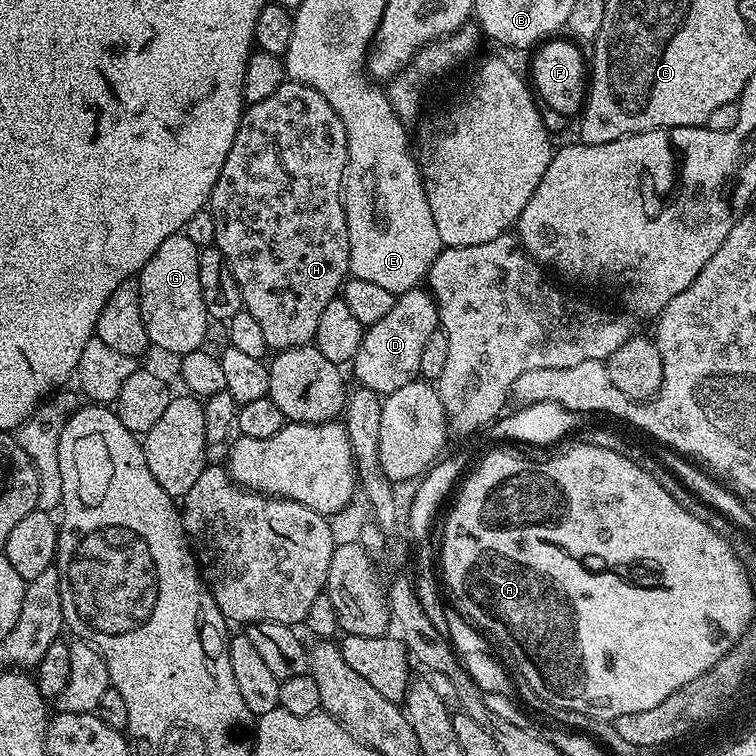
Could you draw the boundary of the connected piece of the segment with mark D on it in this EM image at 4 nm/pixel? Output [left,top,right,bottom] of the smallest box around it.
[350,286,440,394]

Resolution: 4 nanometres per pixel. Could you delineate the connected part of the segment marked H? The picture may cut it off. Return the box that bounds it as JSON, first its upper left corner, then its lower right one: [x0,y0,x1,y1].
[210,80,350,350]

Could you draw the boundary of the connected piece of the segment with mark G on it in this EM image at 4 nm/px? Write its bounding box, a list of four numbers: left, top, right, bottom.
[138,232,210,358]

